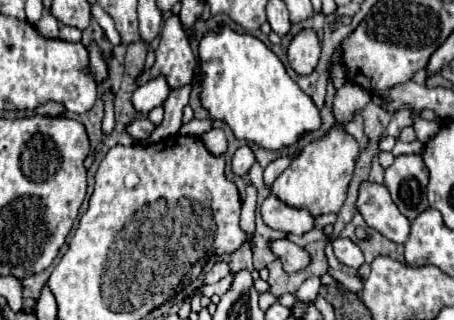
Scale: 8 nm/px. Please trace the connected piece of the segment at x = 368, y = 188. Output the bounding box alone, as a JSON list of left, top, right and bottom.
[357,180,409,244]

